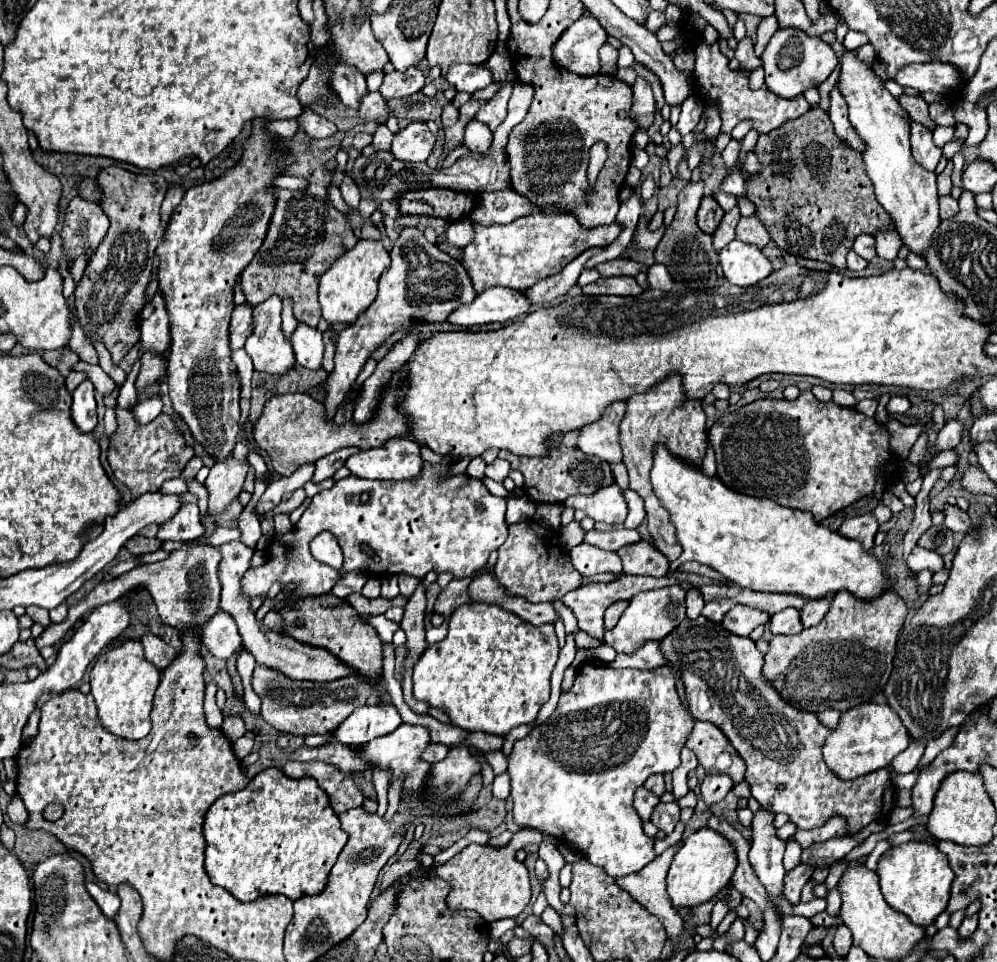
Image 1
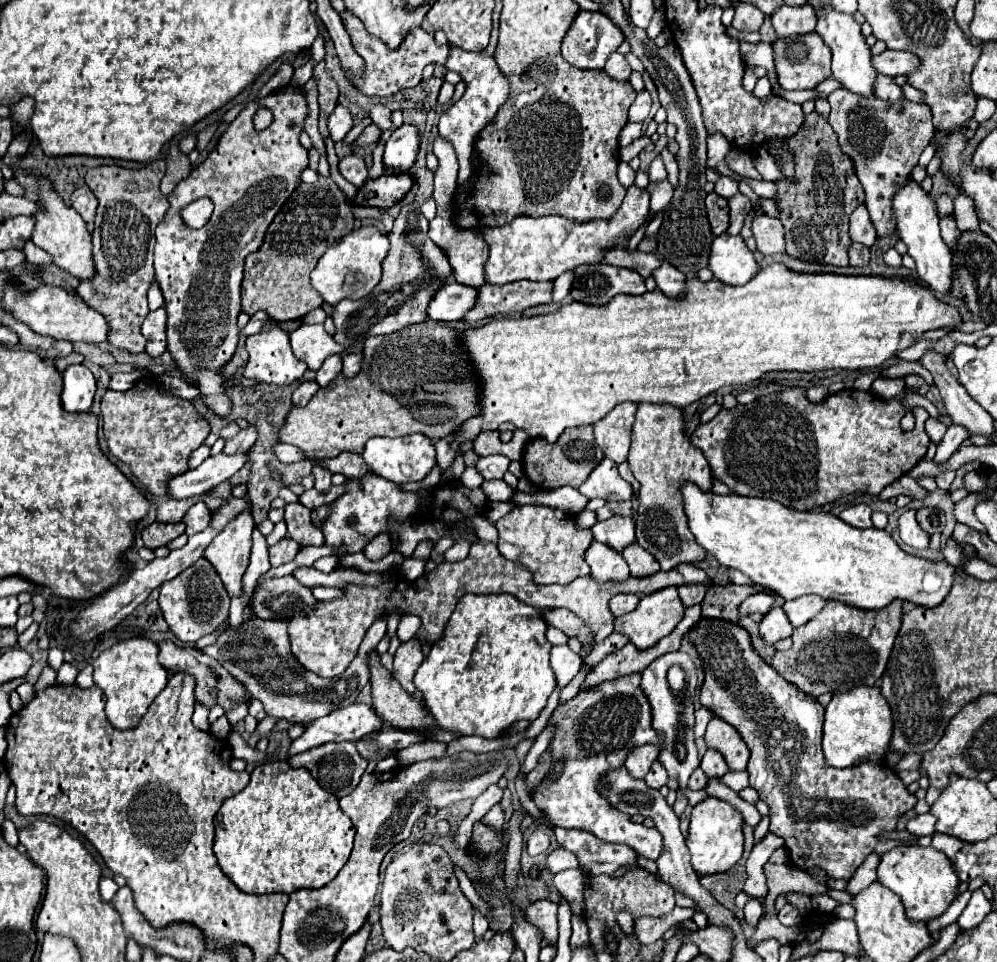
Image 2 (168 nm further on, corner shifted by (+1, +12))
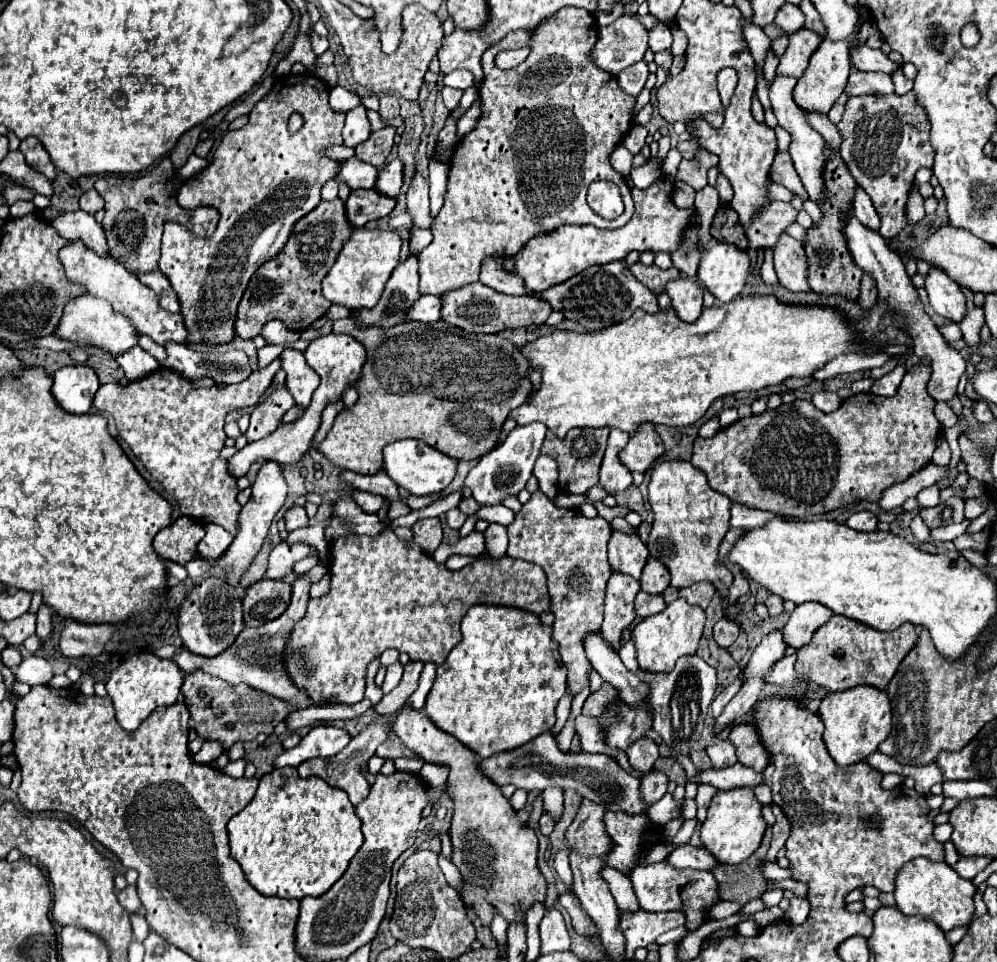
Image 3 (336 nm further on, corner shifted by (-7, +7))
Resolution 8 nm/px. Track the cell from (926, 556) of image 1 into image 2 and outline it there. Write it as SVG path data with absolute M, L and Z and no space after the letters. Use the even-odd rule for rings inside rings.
M908 510L900 516L900 538L912 546L912 548L928 548L928 540L930 536L918 526L916 522L916 510Z

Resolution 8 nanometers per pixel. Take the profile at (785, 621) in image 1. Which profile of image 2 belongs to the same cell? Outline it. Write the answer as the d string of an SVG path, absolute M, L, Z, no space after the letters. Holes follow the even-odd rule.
M774 608L770 610L762 622L760 622L760 638L768 644L768 646L774 646L778 640L784 640L784 638L790 638L792 636L792 624L790 620L784 616L784 610L782 608Z

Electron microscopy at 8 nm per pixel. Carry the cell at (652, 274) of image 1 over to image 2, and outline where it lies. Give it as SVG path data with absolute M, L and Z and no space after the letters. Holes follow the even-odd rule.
M662 262L662 266L656 268L652 276L658 284L658 290L668 294L670 298L682 300L686 296L686 274L676 270L672 264Z

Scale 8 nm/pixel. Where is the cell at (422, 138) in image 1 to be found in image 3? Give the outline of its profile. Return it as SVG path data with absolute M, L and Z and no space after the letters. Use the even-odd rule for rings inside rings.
M398 157L392 159L384 169L380 169L376 189L388 197L396 197L402 189L402 177L404 177L402 171L404 171L404 163Z

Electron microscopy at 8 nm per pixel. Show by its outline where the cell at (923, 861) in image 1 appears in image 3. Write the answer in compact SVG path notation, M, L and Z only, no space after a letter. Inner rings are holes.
M926 857L908 861L896 875L896 907L914 917L932 919L942 931L950 931L958 925L968 925L974 913L974 893L976 887L972 881L962 879L952 867L946 865L946 861L932 861Z

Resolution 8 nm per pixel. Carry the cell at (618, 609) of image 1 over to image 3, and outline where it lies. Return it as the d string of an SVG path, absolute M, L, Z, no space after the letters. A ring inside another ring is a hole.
M640 591L636 595L634 605L636 605L636 617L644 619L644 617L650 617L650 615L660 613L660 609L664 609L666 603L664 603L664 597L662 595L650 595L650 593Z

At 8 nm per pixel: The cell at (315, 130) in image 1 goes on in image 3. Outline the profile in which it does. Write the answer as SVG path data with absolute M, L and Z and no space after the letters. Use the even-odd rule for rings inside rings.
M358 105L352 111L346 113L346 123L342 129L342 137L344 137L344 145L346 147L354 147L356 143L366 141L370 135L370 123L366 119L366 107Z

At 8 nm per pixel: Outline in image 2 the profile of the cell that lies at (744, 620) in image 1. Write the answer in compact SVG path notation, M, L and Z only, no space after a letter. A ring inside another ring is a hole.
M758 592L758 594L752 594L748 596L742 604L740 604L740 616L748 616L752 612L760 612L760 614L766 614L774 604L774 596L770 594L764 594L764 592Z

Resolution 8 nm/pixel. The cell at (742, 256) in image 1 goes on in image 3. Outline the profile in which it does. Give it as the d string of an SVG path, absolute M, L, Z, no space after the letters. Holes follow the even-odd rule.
M714 243L704 261L700 261L698 277L704 287L720 301L728 303L740 297L750 275L750 257L734 243Z

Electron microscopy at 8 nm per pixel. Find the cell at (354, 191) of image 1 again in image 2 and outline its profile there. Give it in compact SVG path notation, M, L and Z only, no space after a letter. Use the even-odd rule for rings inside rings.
M356 154L340 158L338 172L354 186L362 186L366 182L366 178L368 178L368 168L366 168L364 160L360 156L356 156Z

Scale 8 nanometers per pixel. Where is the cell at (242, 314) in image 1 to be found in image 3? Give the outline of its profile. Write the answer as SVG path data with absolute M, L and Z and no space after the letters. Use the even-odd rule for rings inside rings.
M278 319L268 321L268 323L262 327L262 333L260 333L260 335L266 339L266 343L274 343L274 345L276 345L276 343L294 343L294 341L300 339L300 333L286 329L286 327L282 325L282 321L278 321Z

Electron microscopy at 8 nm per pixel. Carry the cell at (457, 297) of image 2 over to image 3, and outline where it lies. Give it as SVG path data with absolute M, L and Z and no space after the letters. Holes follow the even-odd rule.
M422 295L420 301L416 301L416 305L410 309L408 319L416 319L416 321L424 321L424 323L436 323L442 317L440 313L442 313L440 297Z

